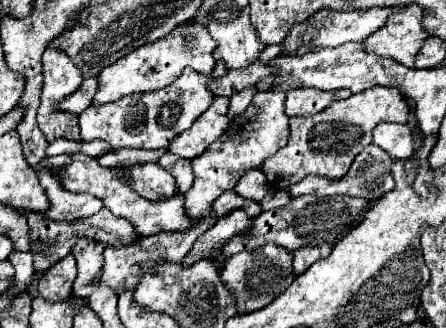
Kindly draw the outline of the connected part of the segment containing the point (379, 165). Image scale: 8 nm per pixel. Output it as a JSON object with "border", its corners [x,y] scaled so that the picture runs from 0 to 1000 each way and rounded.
{"border":[[[827,442],[823,454],[814,454],[814,466],[805,466],[783,515],[783,527],[760,546],[760,552],[747,552],[747,546],[724,546],[724,540],[684,540],[675,558],[666,564],[652,564],[648,582],[657,601],[670,601],[670,595],[711,595],[711,601],[742,601],[742,595],[783,595],[783,601],[814,601],[832,619],[841,619],[845,607],[854,607],[868,582],[881,576],[886,552],[877,540],[877,503],[881,503],[881,485],[859,460],[850,454],[845,442]]]}

